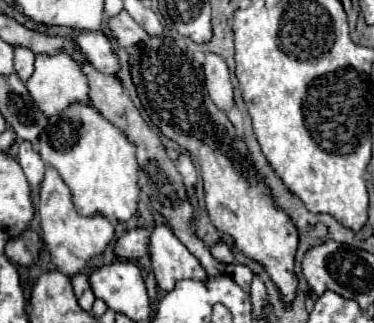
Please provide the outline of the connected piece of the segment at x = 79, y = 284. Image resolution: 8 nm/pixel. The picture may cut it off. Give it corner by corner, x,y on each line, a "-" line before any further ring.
78,274
74,276
74,278
71,278
71,284
73,286
73,290
77,298
79,298
80,295
82,295
84,290
90,287
88,278
88,274

